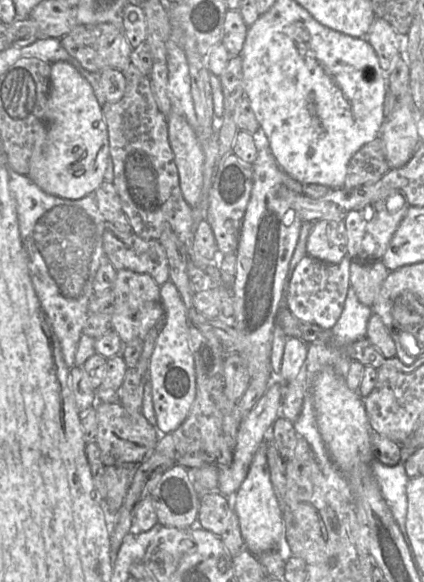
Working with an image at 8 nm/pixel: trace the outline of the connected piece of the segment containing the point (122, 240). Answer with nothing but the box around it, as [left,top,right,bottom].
[103,225,169,286]

